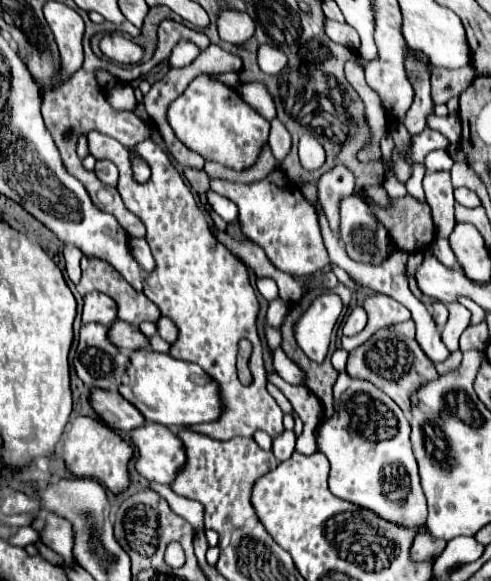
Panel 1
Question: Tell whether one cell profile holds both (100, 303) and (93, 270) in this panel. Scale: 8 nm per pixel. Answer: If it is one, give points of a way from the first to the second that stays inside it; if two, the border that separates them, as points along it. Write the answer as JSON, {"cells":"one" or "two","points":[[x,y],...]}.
{"cells":"two","points":[[84,297],[95,291],[107,294],[108,296],[110,296],[110,298],[112,298],[112,300],[116,301],[117,319]]}

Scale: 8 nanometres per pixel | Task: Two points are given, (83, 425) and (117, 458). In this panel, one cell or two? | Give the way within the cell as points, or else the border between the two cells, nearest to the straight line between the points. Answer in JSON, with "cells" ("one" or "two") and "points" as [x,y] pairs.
{"cells":"one","points":[[103,457]]}

